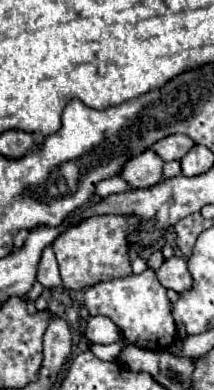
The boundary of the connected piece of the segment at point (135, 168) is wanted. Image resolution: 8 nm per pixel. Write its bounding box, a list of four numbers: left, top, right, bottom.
[119,150,165,188]

